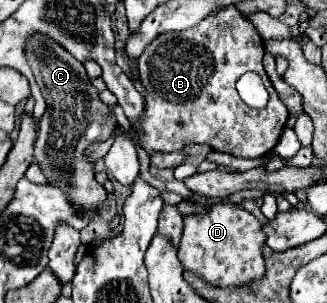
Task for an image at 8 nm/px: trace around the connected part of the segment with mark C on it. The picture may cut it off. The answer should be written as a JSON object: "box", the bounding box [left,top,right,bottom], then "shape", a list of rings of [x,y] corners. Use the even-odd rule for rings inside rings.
{"box":[24,33,116,219],"shape":[[[34,33],[32,37],[28,37],[24,53],[26,61],[32,67],[36,83],[48,103],[48,109],[38,123],[40,131],[34,143],[34,159],[42,167],[48,185],[64,189],[74,209],[80,209],[80,213],[88,219],[96,219],[100,215],[102,205],[106,203],[108,193],[96,181],[94,161],[88,159],[86,149],[90,145],[106,141],[112,133],[112,125],[116,125],[116,119],[110,107],[100,101],[98,91],[90,85],[84,65],[76,61],[50,35]]]}

